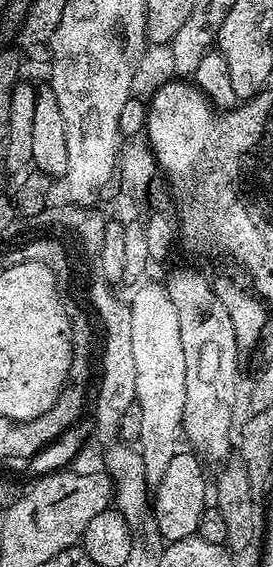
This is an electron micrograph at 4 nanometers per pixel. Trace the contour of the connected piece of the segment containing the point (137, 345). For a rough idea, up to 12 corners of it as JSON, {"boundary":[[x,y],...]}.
{"boundary":[[160,281],[129,303],[147,485],[181,446],[185,352]]}

